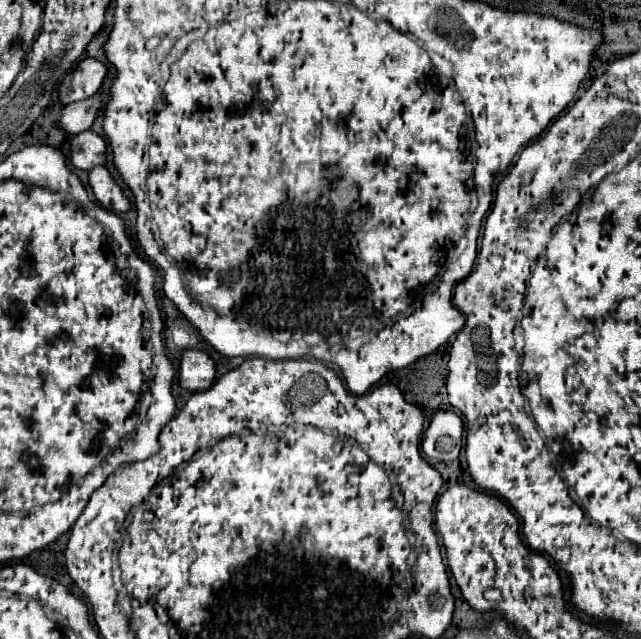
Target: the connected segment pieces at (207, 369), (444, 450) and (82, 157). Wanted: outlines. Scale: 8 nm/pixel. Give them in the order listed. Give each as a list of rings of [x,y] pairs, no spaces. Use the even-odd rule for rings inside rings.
[[[185,350],[179,368],[179,384],[187,390],[211,388],[215,380],[215,360],[203,350]]]
[[[439,410],[423,434],[421,448],[435,462],[451,462],[461,452],[463,420],[451,410]]]
[[[85,130],[71,140],[69,160],[79,170],[93,170],[95,166],[105,164],[107,144],[93,130]]]

